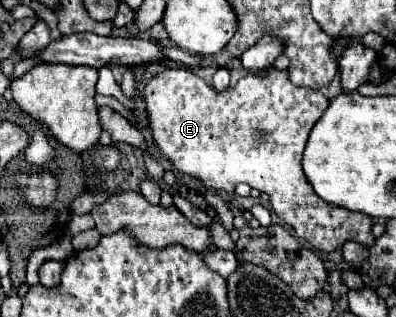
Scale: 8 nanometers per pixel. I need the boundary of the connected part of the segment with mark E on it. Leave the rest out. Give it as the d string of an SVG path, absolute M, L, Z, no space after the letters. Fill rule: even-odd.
M275 65L265 67L263 73L249 73L237 81L235 87L215 93L203 79L193 75L187 69L165 69L155 75L145 85L145 103L149 113L149 123L153 131L153 139L161 153L175 165L177 171L187 173L203 181L205 187L215 191L233 193L237 183L247 183L257 191L271 195L273 213L283 219L297 237L305 239L313 249L321 253L331 253L341 247L345 241L355 241L365 247L373 247L375 237L371 235L373 219L363 213L355 213L349 209L335 207L323 201L307 181L301 169L301 155L305 149L305 141L309 131L317 123L317 119L327 109L323 103L315 101L315 91L305 87L295 87L289 81L287 71L279 71Z

